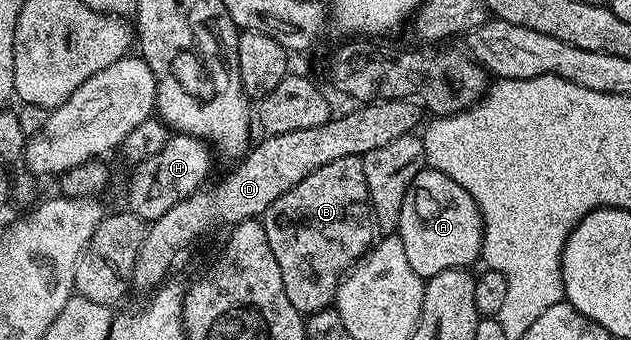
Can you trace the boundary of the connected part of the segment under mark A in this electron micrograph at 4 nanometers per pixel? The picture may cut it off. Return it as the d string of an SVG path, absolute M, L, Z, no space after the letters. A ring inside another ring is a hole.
M424 168L417 172L409 192L405 192L405 204L401 204L401 216L397 237L405 244L405 257L413 272L424 280L437 276L437 272L474 267L483 252L483 217L479 205L445 172Z

